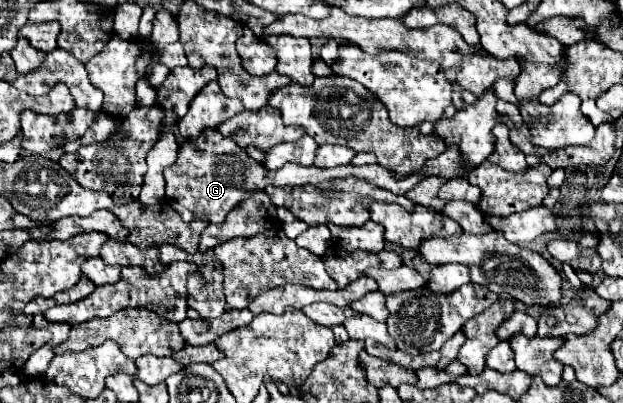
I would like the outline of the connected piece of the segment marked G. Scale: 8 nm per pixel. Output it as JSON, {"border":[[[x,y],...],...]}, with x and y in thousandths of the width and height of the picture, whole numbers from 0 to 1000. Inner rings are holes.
{"border":[[[326,325],[313,345],[297,345],[287,360],[284,400],[262,424],[268,474],[265,494],[268,504],[294,538],[294,548],[335,548],[335,553],[358,553],[361,533],[371,524],[371,514],[380,514],[390,494],[403,489],[413,474],[422,474],[432,454],[438,459],[509,459],[525,444],[541,439],[576,439],[589,444],[592,454],[605,464],[618,464],[624,474],[634,474],[637,484],[650,484],[660,474],[660,464],[669,459],[673,434],[660,434],[657,444],[634,444],[628,424],[608,414],[608,409],[586,409],[586,414],[567,414],[551,409],[538,419],[512,419],[512,414],[483,414],[483,409],[461,409],[448,424],[429,424],[416,400],[393,385],[393,370],[387,370],[377,350],[358,340],[352,325]],[[457,434],[457,449],[451,444]],[[451,444],[451,449],[448,449]]]}

